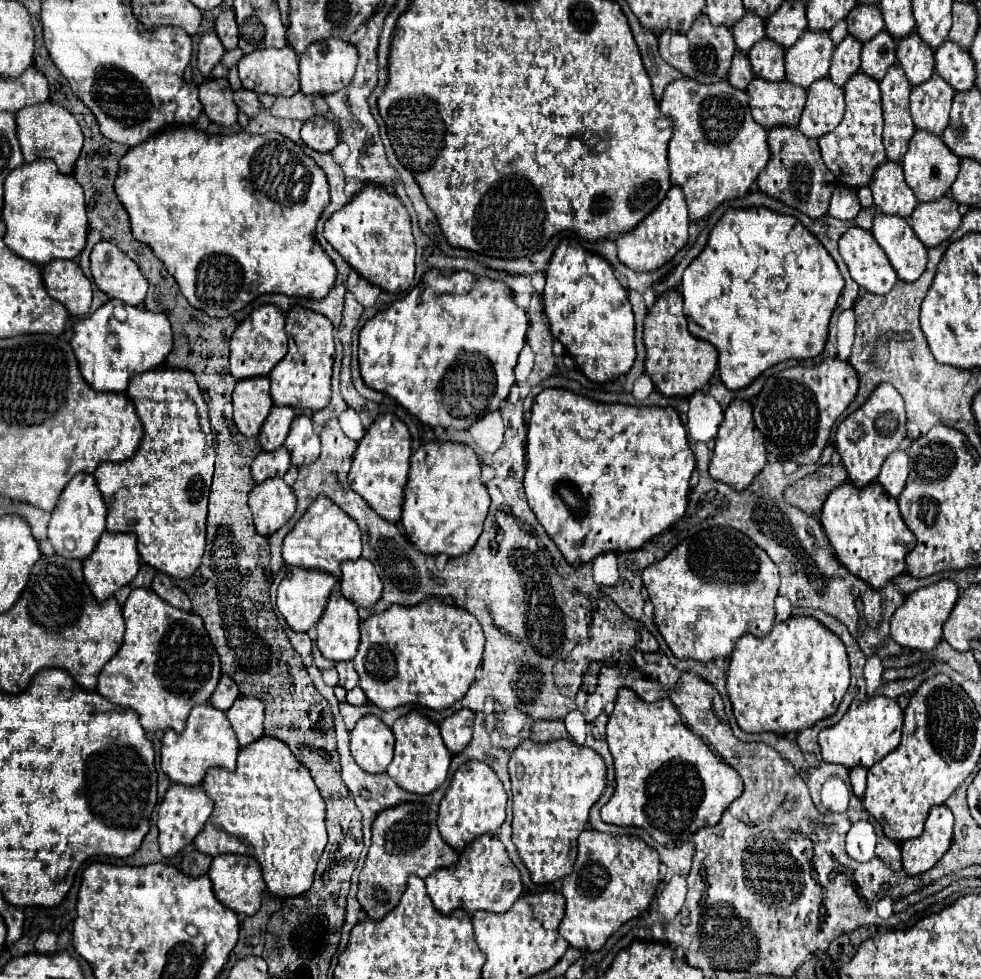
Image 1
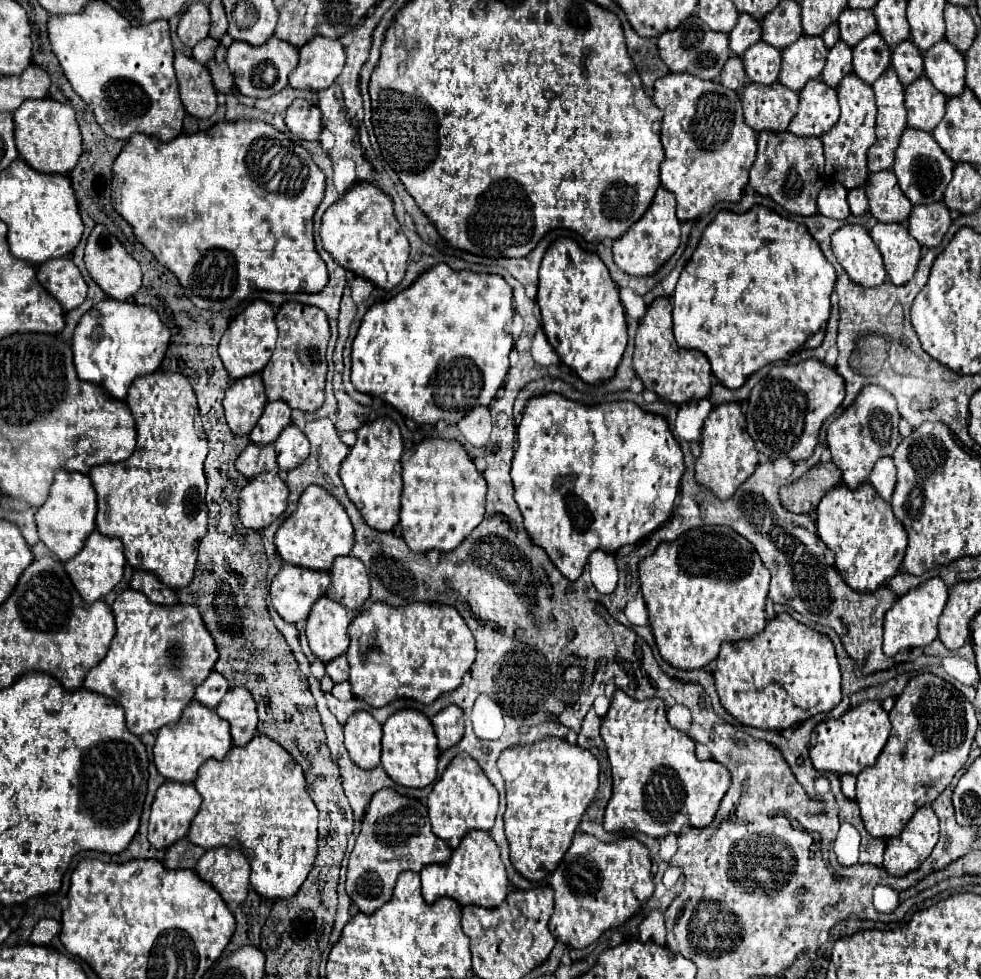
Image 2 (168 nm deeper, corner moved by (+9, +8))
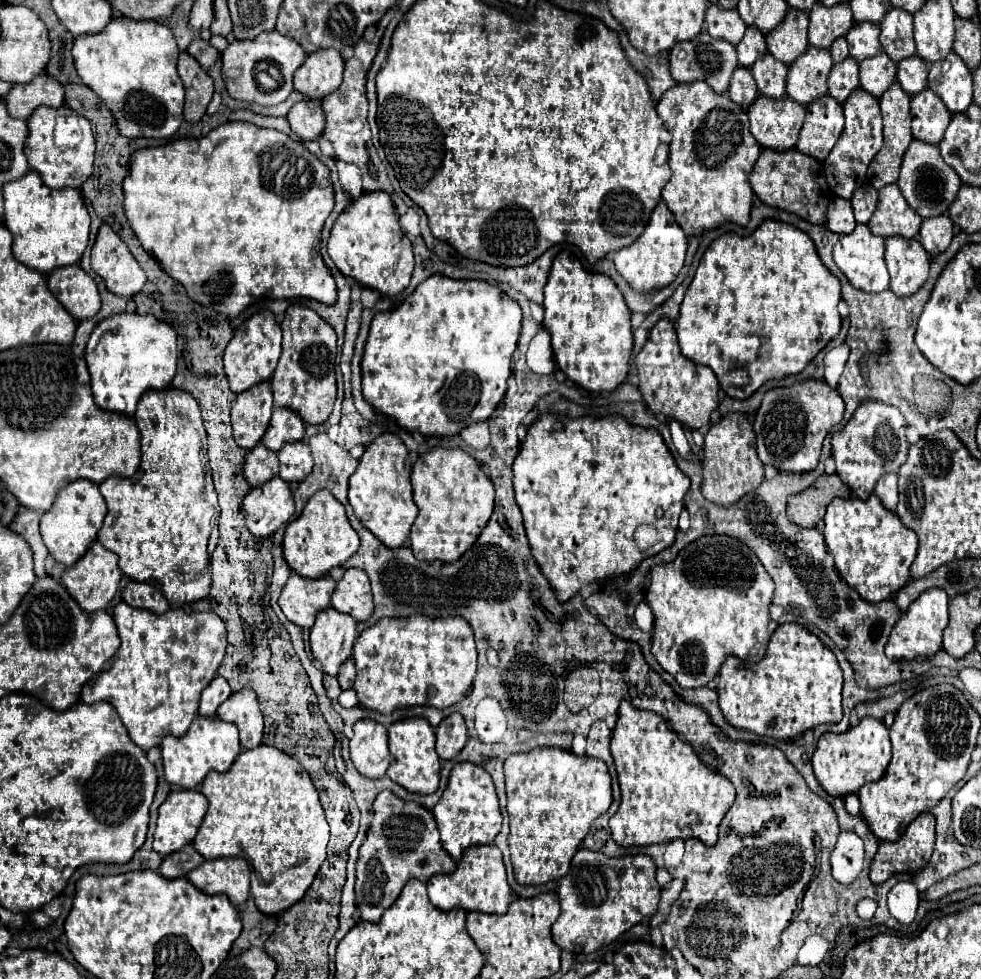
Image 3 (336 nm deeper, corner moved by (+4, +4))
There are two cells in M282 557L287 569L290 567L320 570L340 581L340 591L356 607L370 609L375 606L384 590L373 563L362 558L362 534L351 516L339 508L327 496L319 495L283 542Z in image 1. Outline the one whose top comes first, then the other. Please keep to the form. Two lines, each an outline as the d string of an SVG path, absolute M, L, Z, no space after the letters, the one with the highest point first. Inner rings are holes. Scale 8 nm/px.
M319 495L286 534L282 542L282 557L287 569L298 567L320 570L339 580L342 576L342 562L362 557L362 534L351 516L327 496Z
M359 557L354 561L342 562L341 571L340 591L347 600L351 600L356 607L370 609L375 606L381 598L384 585L373 563Z

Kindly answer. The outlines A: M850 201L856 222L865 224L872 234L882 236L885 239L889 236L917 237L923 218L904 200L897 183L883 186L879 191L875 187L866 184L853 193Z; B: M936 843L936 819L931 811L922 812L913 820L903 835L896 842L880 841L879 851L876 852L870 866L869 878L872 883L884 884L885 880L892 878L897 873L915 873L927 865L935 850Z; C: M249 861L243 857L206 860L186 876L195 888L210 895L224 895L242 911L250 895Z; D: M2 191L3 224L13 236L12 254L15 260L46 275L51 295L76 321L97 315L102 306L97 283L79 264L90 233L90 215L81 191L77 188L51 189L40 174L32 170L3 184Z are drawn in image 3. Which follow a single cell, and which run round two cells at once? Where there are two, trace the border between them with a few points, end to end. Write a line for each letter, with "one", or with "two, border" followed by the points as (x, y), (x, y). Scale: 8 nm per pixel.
A: two, border (878, 191), (876, 207), (866, 225)
B: one
C: one
D: two, border (78, 264), (70, 263), (66, 266), (56, 267), (46, 275)

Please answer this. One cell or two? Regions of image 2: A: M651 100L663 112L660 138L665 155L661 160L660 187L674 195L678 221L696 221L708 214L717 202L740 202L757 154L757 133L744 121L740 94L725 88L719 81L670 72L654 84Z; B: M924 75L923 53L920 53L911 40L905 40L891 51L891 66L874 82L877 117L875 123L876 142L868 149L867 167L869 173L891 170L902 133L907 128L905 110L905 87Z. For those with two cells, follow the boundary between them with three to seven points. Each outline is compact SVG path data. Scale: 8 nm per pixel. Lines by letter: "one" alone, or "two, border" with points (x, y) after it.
A: one
B: two, border (891, 64), (899, 82), (904, 87)

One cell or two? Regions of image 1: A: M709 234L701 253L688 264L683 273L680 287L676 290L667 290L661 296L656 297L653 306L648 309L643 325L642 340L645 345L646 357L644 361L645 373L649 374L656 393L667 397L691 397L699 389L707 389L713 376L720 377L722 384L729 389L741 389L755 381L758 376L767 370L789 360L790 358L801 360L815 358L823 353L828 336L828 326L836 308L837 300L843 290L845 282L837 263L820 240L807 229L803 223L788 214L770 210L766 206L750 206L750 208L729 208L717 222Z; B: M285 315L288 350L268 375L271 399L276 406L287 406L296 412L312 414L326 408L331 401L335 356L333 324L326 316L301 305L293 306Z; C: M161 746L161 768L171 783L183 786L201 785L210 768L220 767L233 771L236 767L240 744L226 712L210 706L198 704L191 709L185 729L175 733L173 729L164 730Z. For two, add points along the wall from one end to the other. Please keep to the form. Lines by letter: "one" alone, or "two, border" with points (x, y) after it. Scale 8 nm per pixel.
A: two, border (679, 288), (687, 329), (696, 338), (706, 339), (715, 348), (717, 374)
B: one
C: one

